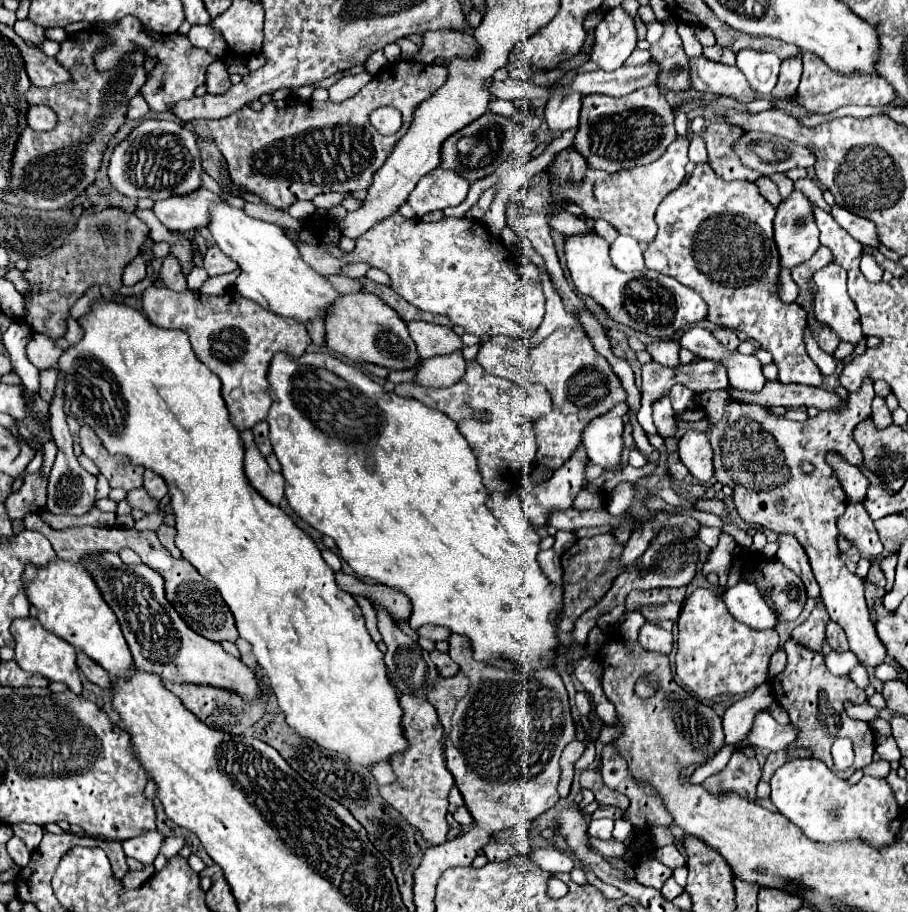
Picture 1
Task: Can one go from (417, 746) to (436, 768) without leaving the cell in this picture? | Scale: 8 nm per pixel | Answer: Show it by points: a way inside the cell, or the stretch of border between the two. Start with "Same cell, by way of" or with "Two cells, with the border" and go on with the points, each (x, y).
Same cell, by way of (431, 767)

